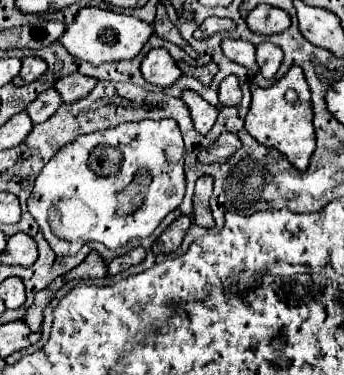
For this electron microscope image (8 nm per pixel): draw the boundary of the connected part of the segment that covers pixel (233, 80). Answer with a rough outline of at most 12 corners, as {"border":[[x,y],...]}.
{"border":[[227,76],[219,86],[223,106],[239,104],[239,78]]}

